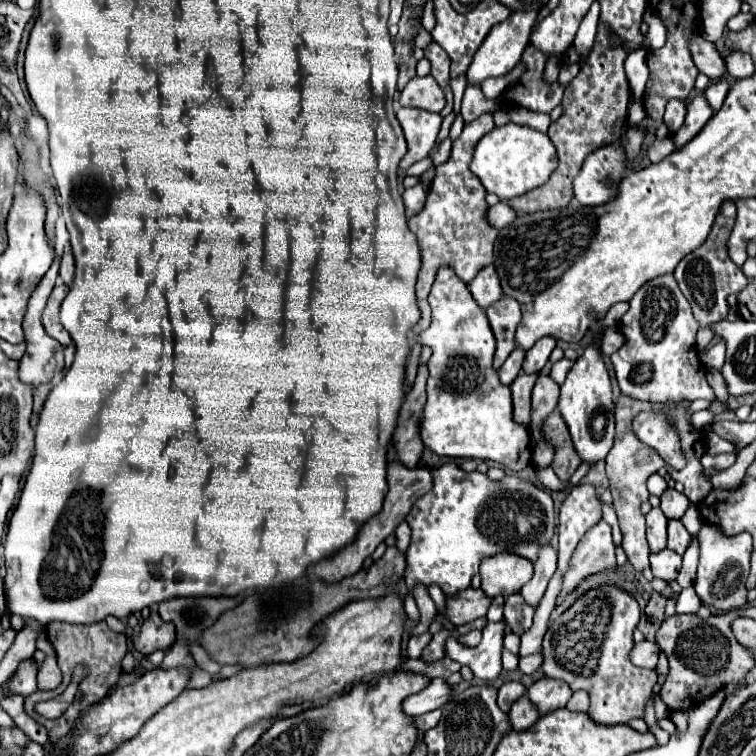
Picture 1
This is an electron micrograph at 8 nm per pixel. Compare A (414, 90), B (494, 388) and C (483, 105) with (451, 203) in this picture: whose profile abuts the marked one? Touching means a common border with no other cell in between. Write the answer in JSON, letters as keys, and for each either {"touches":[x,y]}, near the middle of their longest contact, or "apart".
{"A":"apart","B":{"touches":[454,274]},"C":{"touches":[479,116]}}

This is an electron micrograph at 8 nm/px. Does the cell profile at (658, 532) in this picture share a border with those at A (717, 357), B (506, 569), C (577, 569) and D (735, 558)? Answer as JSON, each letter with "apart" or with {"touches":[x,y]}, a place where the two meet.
{"A":"apart","B":"apart","C":"apart","D":"apart"}

